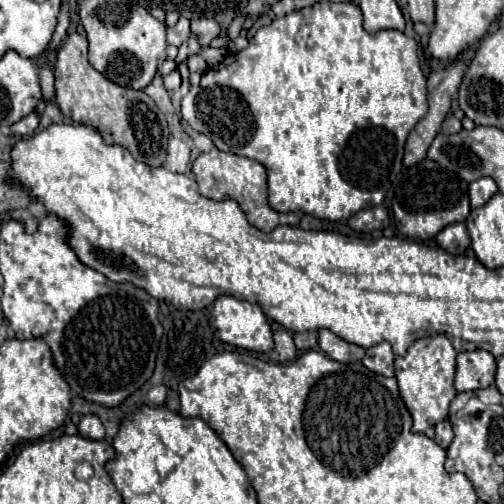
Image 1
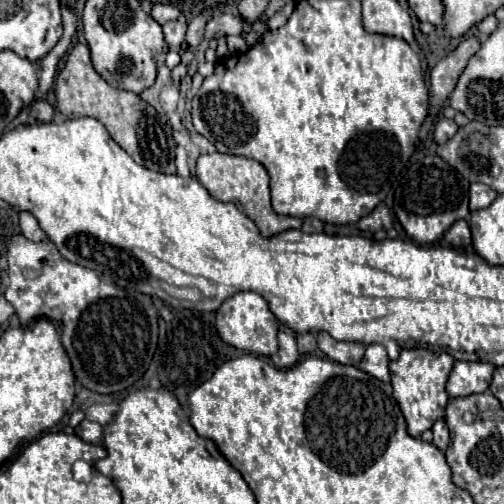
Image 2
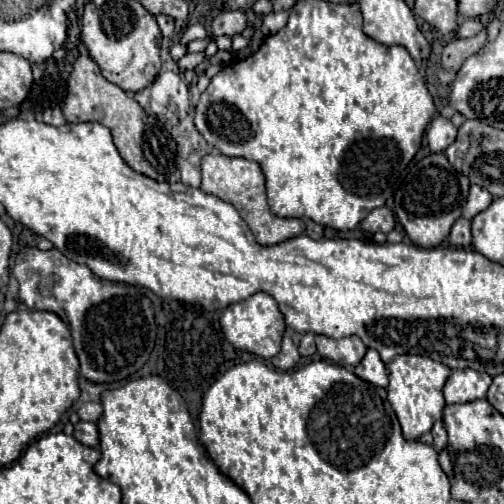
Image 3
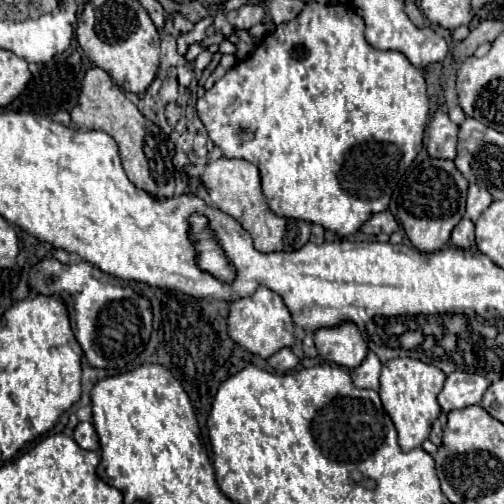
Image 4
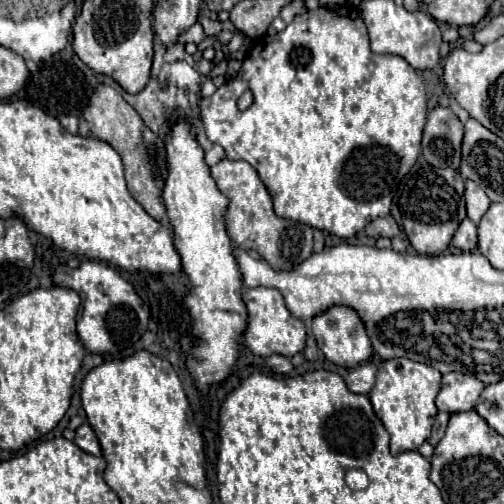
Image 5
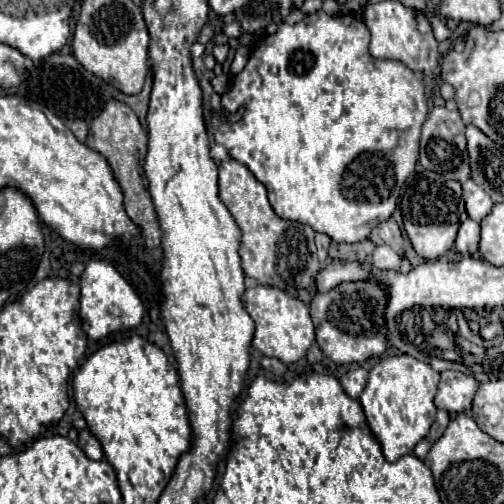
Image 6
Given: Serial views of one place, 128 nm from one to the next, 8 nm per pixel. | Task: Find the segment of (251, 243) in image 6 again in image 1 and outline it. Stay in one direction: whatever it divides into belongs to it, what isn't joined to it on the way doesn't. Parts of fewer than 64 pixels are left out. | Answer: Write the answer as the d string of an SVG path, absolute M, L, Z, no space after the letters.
M212 148L206 154L200 154L192 164L192 174L198 182L200 194L212 200L226 200L232 198L240 204L242 212L246 214L248 222L262 232L270 232L272 228L280 224L298 224L300 218L296 214L280 214L270 208L268 204L268 186L266 186L266 168L250 158L236 156L230 152L220 152L218 148Z

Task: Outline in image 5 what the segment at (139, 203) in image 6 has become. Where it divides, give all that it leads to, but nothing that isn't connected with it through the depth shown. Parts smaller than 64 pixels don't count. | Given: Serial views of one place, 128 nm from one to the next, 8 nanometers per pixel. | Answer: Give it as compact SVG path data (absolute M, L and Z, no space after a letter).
M98 84L94 94L90 96L88 106L80 114L80 136L88 138L100 138L116 152L120 154L124 162L124 174L126 184L132 196L144 206L144 210L150 216L156 216L156 220L166 218L166 208L162 202L162 188L164 180L168 176L168 162L166 162L166 140L154 134L140 118L140 114L110 86L110 84Z

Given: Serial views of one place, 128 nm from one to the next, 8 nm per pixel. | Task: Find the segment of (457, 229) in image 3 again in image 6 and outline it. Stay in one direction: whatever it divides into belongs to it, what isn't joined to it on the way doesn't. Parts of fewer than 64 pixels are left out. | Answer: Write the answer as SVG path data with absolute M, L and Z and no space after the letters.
M466 220L458 230L454 246L460 254L476 254L478 240L480 240L480 224L474 220Z

